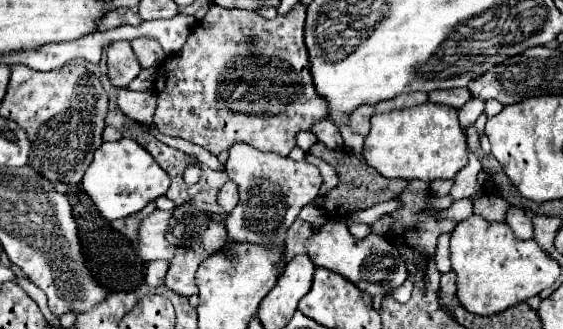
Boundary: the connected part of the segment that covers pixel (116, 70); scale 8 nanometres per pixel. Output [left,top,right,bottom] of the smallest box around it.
[107,41,141,87]

